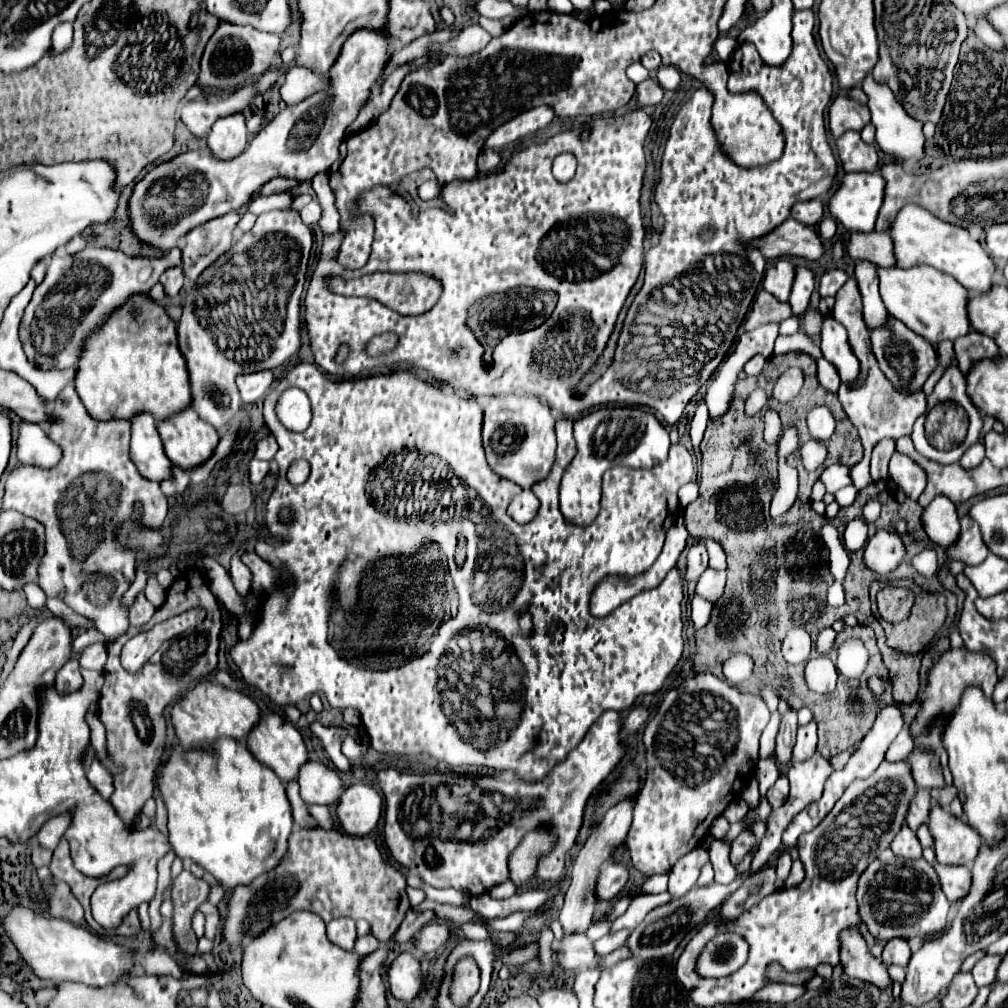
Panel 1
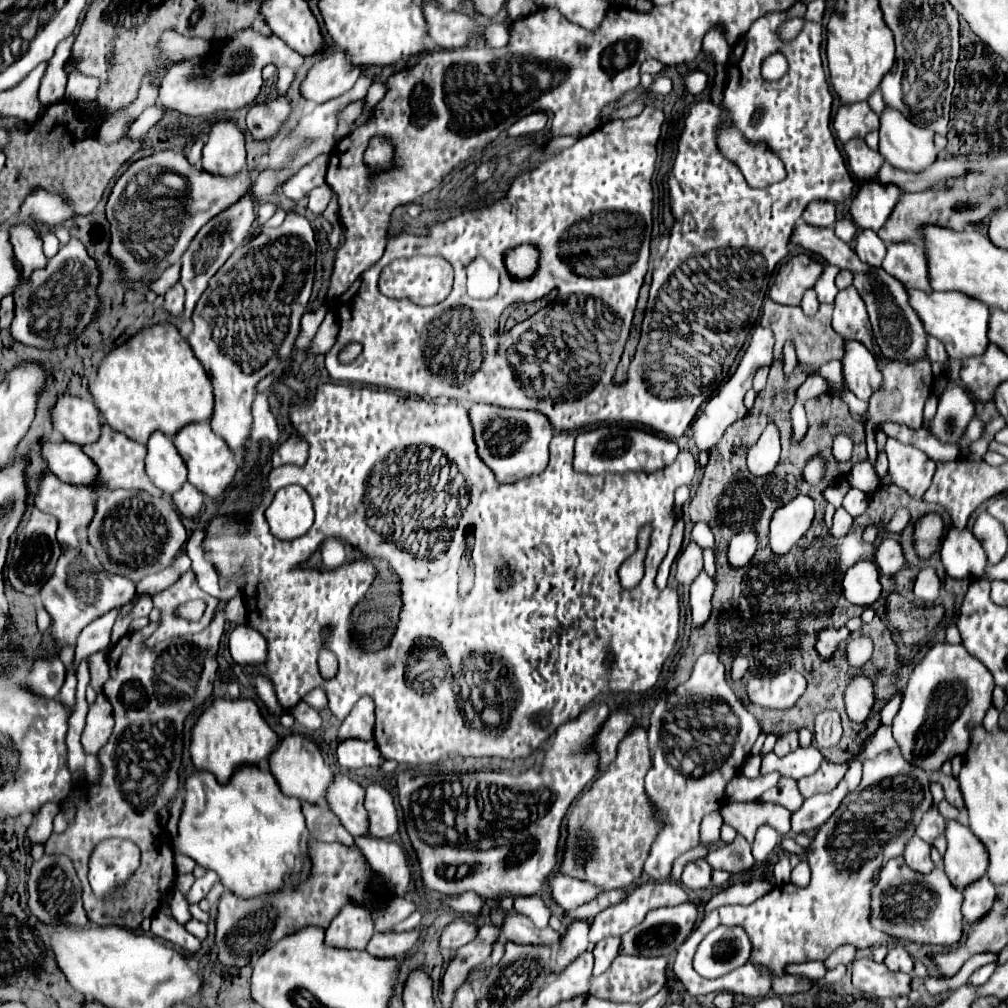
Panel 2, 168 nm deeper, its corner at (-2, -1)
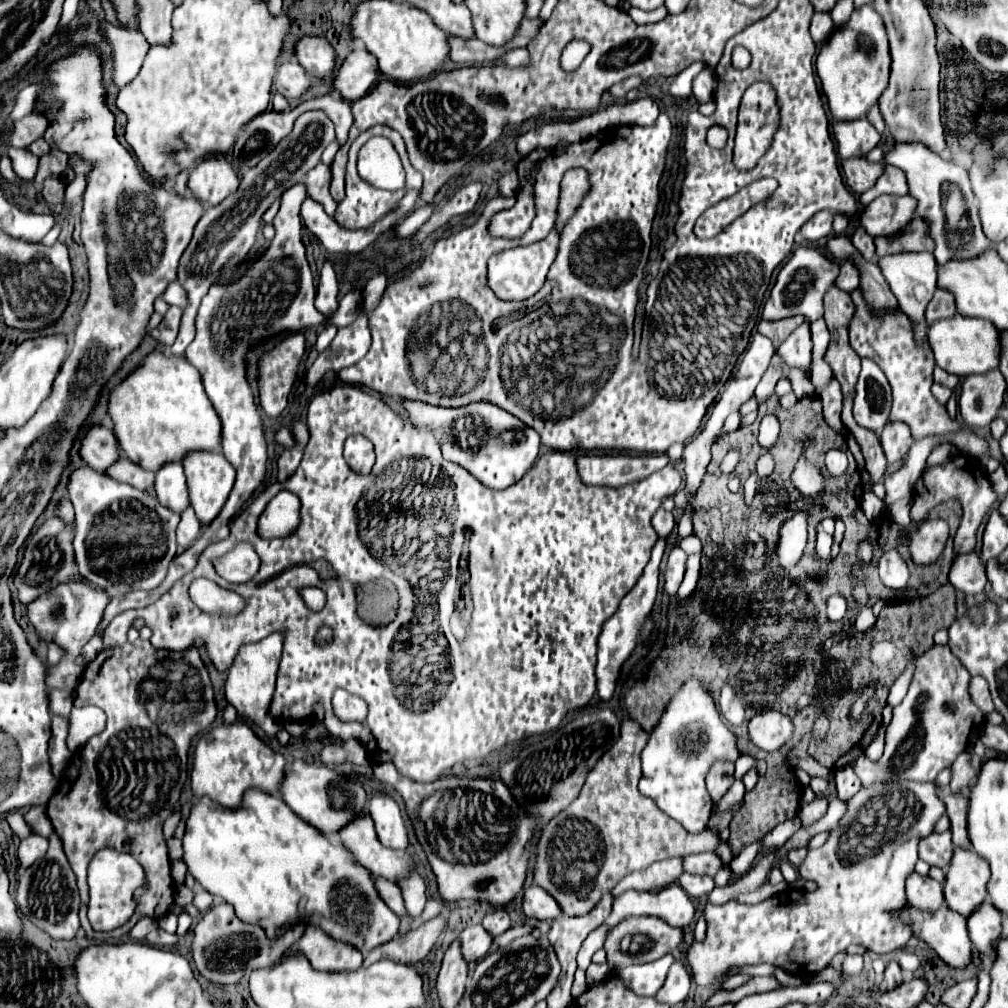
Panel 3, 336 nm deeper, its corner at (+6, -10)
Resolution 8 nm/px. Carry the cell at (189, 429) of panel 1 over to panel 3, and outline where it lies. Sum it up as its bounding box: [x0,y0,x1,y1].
[180,451,234,525]

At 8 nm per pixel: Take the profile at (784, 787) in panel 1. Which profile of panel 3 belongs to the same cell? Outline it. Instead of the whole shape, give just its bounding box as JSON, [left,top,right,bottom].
[798,795,830,825]

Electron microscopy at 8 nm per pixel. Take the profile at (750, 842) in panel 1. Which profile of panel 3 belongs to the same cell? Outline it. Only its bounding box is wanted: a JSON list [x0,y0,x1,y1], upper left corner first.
[684,853,724,877]

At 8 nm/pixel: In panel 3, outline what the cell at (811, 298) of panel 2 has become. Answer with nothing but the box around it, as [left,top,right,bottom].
[778,319,812,367]

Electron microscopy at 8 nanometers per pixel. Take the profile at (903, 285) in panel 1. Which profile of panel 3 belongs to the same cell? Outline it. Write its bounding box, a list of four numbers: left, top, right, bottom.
[928,315,998,377]

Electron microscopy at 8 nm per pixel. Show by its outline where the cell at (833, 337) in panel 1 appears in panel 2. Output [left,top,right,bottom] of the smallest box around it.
[842,340,882,400]

